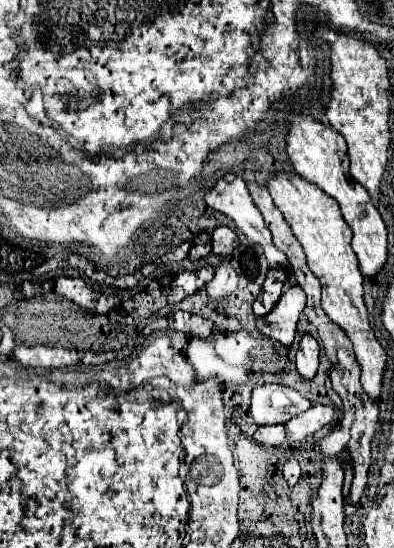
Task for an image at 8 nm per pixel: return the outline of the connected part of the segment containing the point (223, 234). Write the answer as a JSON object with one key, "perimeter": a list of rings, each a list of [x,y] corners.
{"perimeter":[[[217,227],[211,233],[211,243],[213,243],[213,253],[219,257],[227,257],[235,251],[235,247],[239,245],[237,235],[229,229],[229,227]]]}

